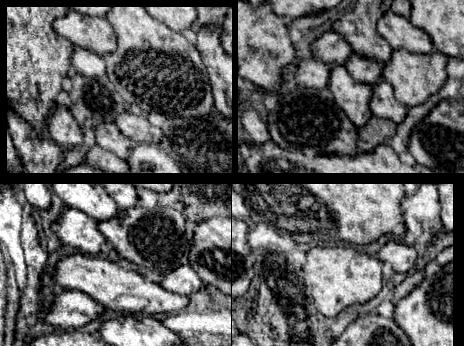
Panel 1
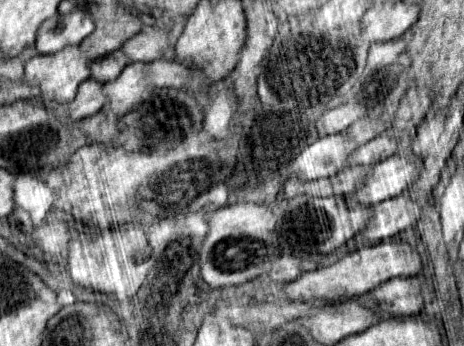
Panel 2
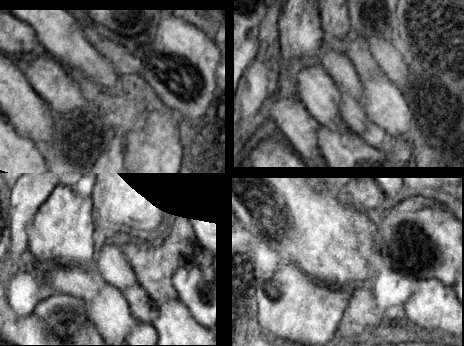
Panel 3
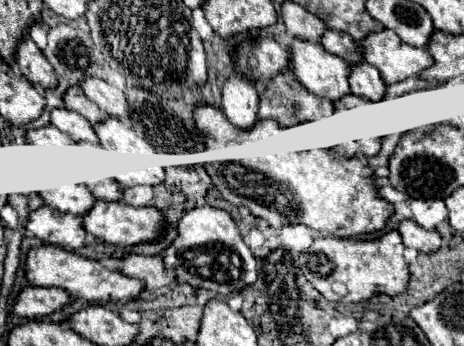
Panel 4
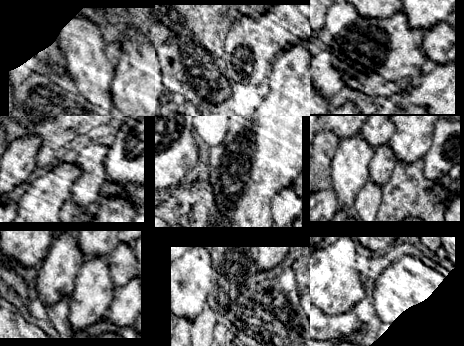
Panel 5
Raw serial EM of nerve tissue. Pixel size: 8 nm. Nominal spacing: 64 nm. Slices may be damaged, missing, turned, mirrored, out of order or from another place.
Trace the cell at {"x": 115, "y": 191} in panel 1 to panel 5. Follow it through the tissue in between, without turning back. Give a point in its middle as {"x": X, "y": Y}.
{"x": 123, "y": 266}

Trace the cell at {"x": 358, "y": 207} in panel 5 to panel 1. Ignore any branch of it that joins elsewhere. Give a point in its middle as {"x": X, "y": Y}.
{"x": 328, "y": 48}

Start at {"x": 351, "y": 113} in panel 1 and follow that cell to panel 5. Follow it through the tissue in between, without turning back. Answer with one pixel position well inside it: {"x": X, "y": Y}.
{"x": 349, "y": 171}

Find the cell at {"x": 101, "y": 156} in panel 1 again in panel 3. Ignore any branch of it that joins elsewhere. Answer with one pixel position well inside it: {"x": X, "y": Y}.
{"x": 340, "y": 69}

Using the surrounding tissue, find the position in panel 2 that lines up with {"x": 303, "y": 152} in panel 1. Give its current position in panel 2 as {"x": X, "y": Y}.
{"x": 165, "y": 152}

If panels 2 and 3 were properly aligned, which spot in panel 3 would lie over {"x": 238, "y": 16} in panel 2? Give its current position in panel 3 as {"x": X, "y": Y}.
{"x": 50, "y": 203}

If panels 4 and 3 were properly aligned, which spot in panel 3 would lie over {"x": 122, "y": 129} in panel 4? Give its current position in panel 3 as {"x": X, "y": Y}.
{"x": 385, "y": 80}

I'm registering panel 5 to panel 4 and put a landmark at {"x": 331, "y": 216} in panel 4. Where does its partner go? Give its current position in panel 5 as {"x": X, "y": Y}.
{"x": 280, "y": 83}

